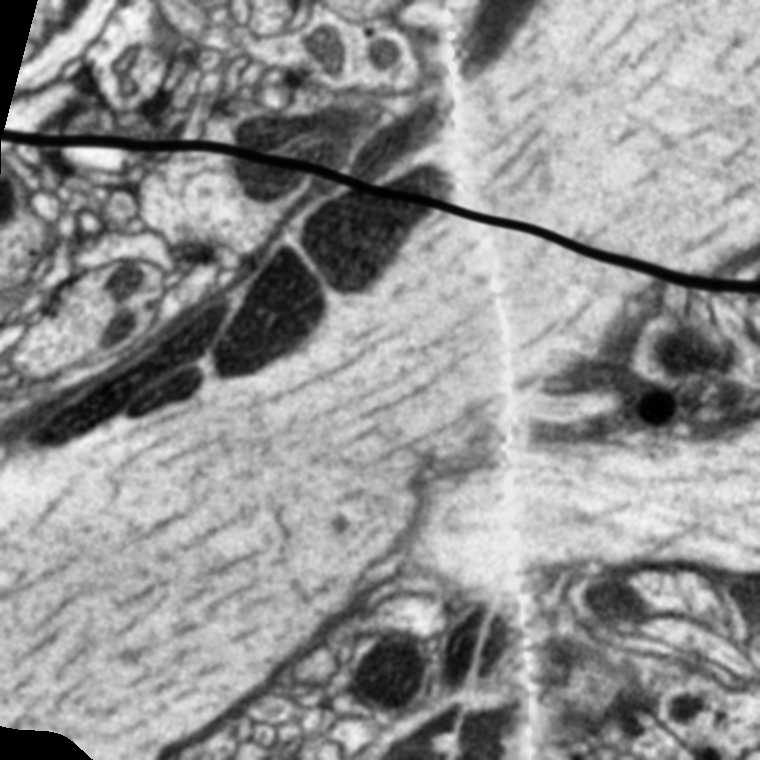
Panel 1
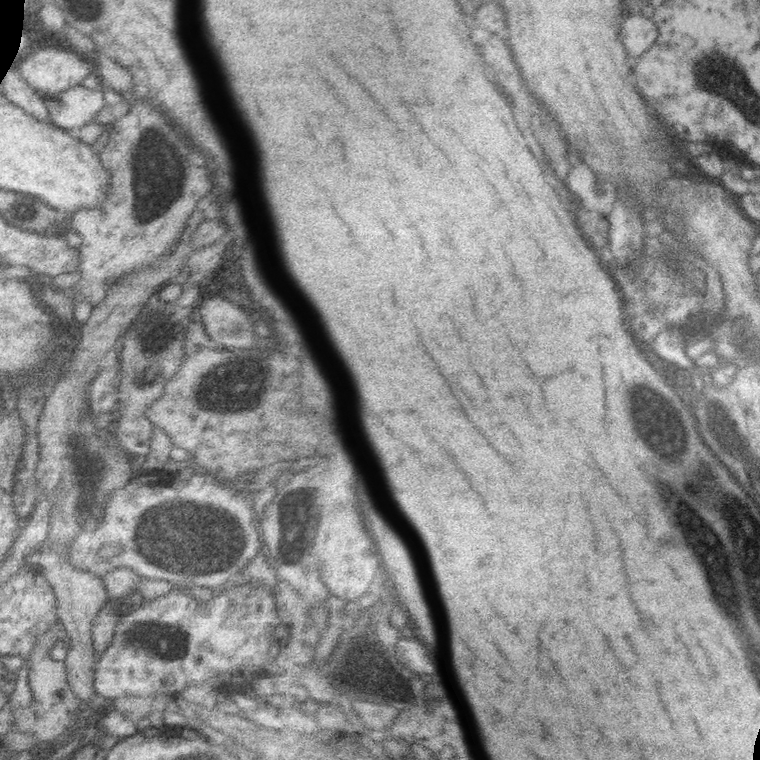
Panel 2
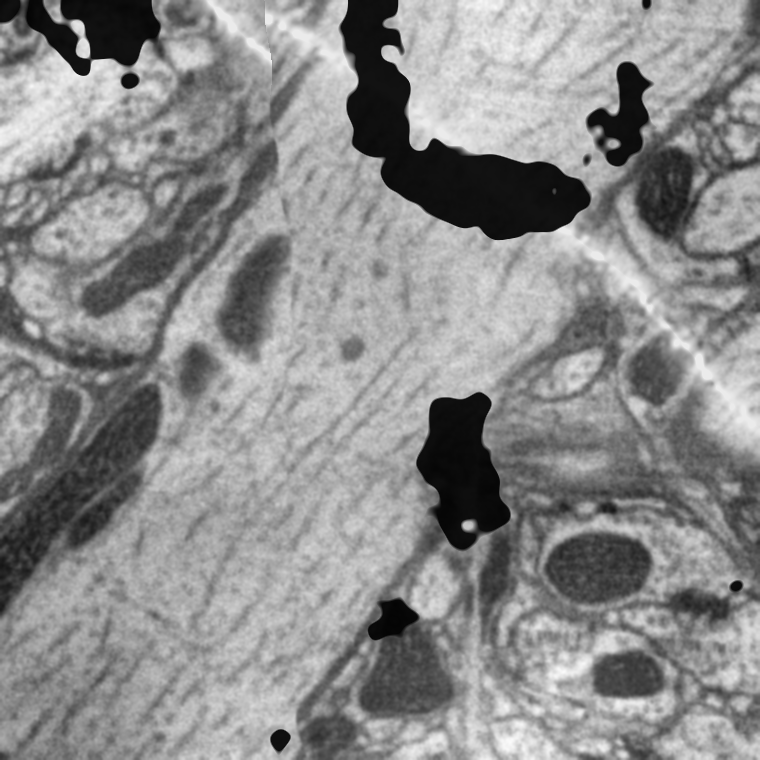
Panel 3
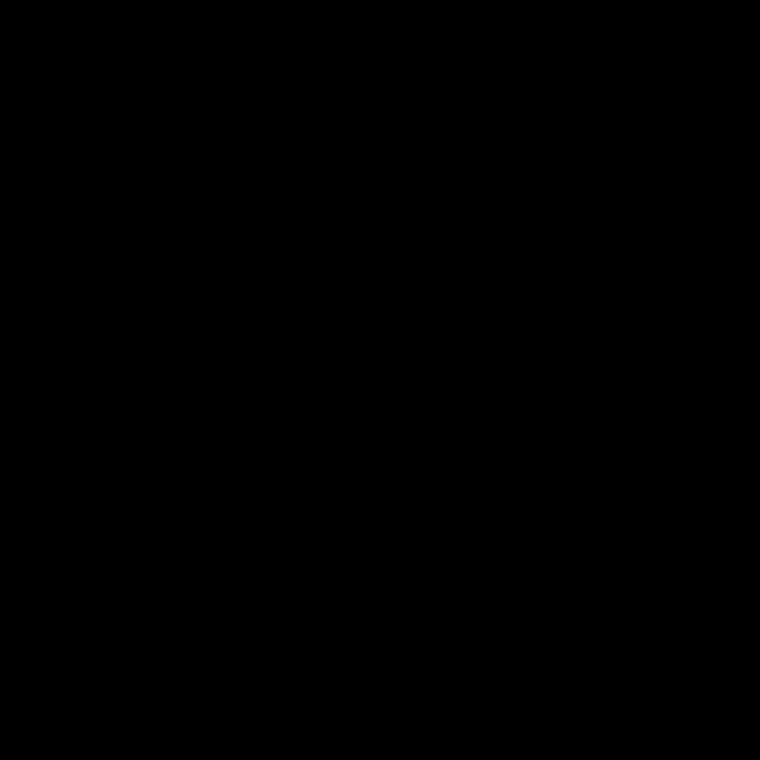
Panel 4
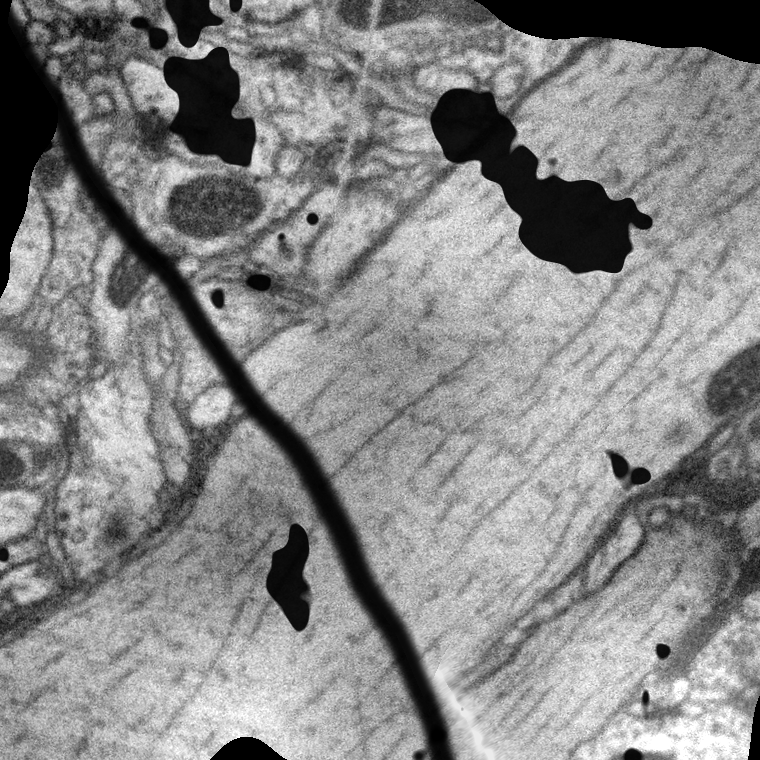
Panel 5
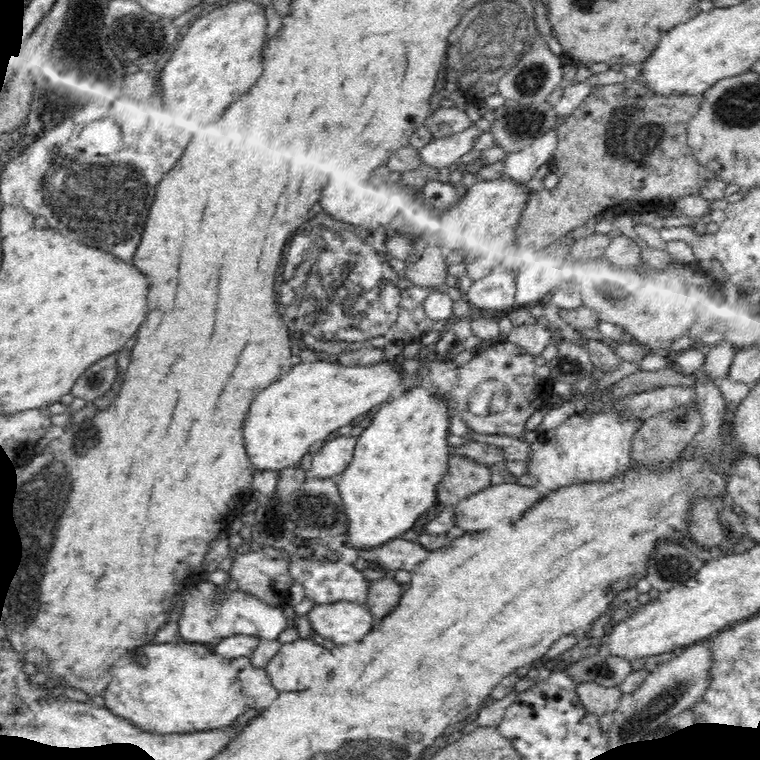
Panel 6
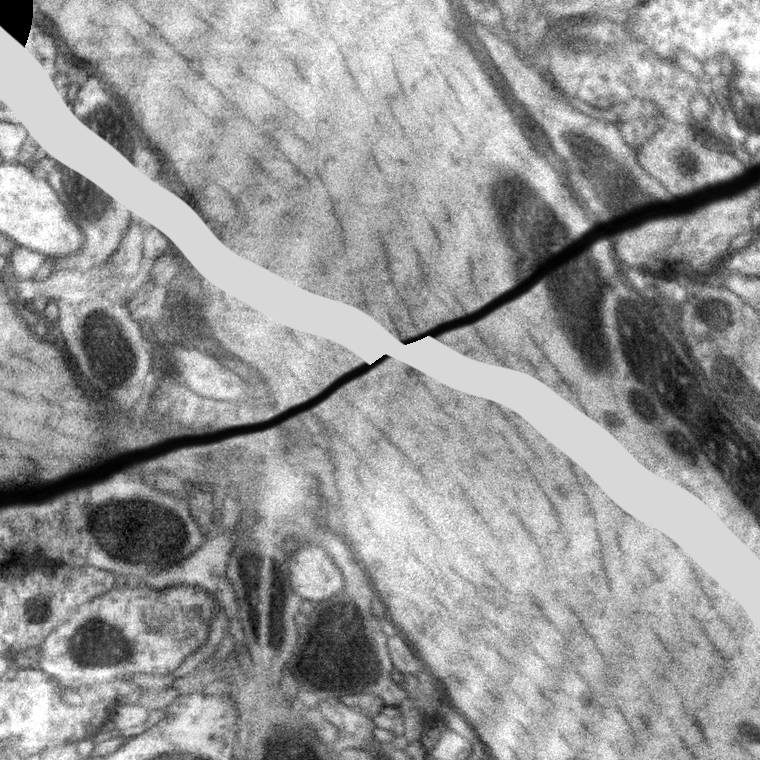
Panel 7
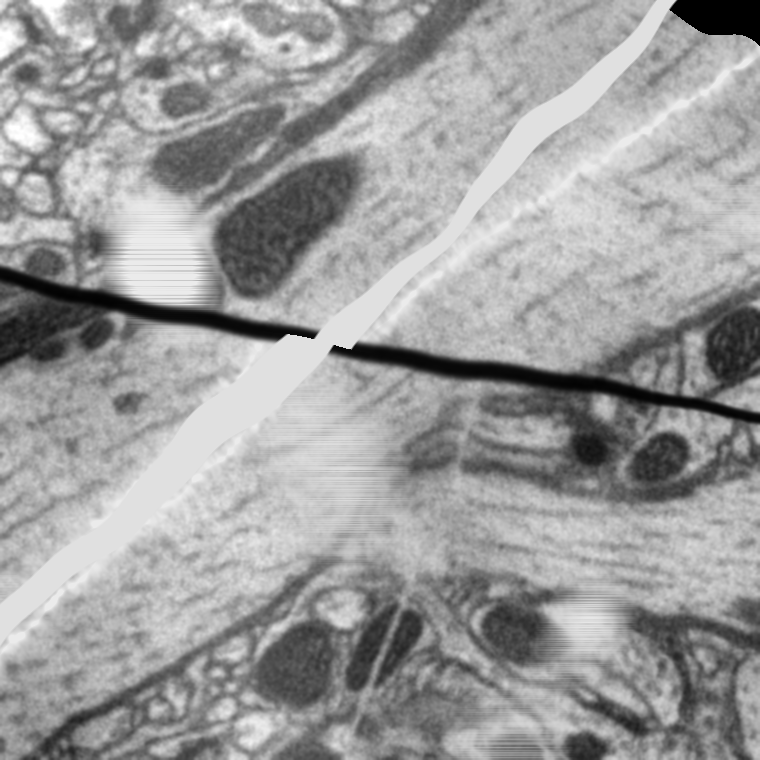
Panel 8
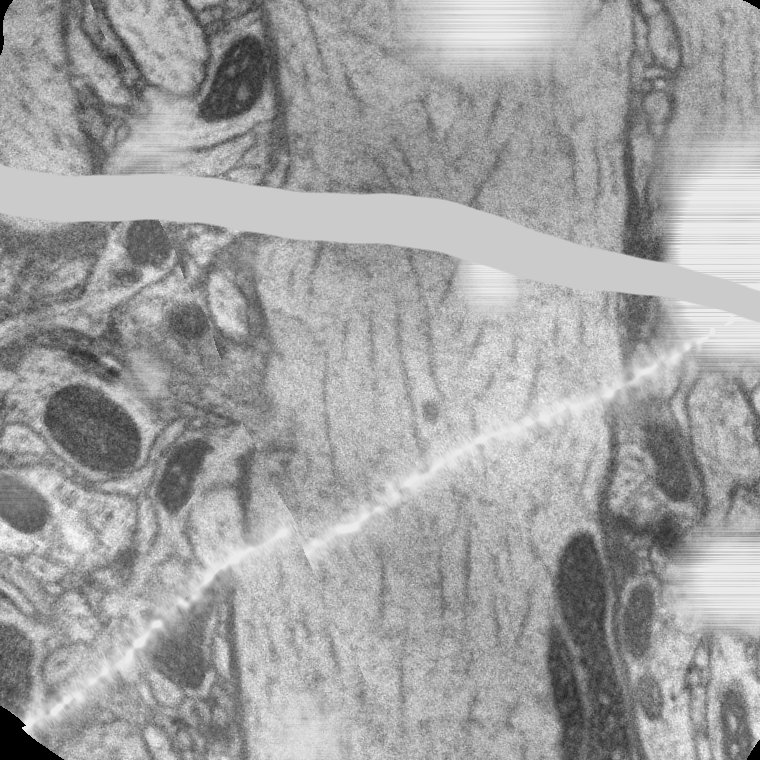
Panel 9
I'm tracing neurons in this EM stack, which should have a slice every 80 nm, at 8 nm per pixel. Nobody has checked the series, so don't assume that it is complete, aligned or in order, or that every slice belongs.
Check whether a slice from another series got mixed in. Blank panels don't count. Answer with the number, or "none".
6

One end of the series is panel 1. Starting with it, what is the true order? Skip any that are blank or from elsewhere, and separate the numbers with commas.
1, 8, 7, 3, 9, 2, 5

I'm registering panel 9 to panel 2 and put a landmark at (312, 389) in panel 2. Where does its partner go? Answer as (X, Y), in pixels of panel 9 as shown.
(260, 387)

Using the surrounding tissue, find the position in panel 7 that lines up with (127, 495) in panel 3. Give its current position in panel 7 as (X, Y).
(646, 416)

